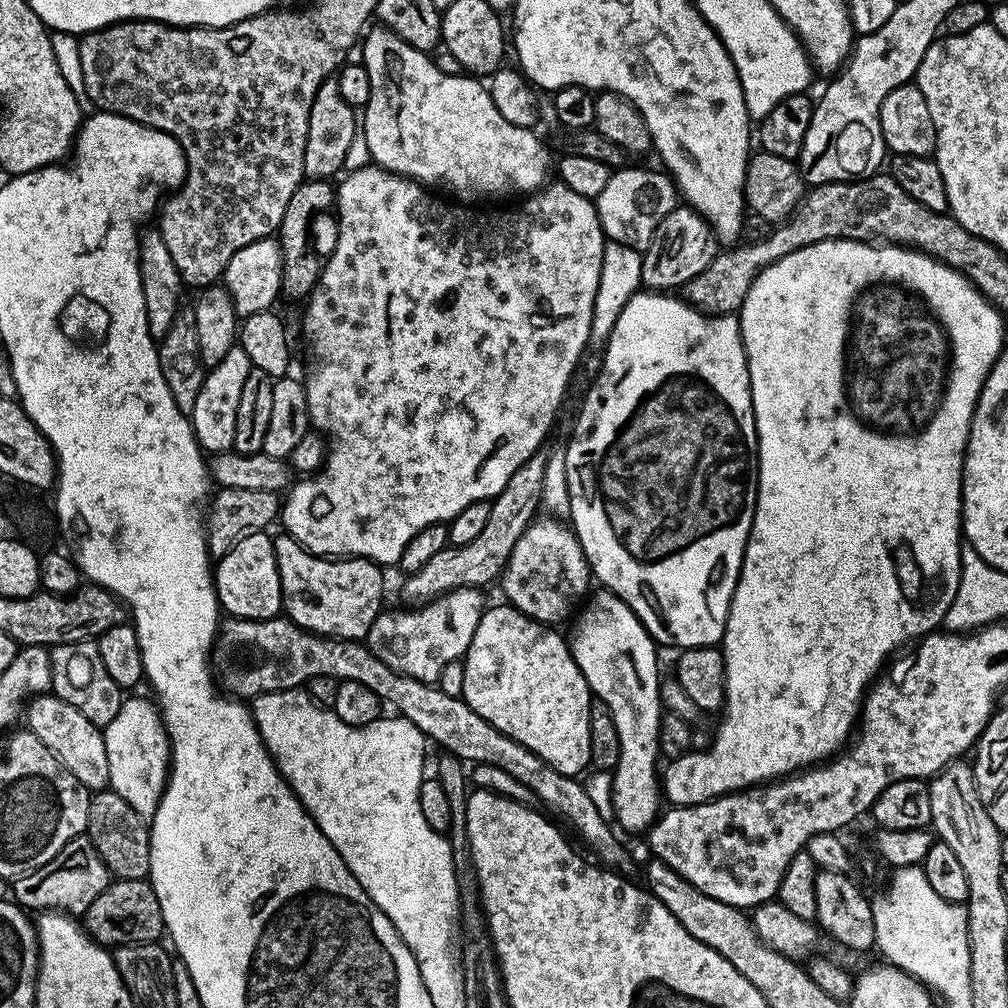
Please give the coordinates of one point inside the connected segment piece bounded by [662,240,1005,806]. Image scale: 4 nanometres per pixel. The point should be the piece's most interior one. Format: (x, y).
(866, 360)

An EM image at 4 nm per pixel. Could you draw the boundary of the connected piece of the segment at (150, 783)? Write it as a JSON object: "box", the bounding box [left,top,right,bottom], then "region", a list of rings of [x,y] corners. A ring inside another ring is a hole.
{"box":[103,696,172,818],"region":[[[132,696],[121,703],[118,714],[103,725],[106,742],[106,762],[110,762],[108,788],[117,792],[140,816],[151,818],[156,813],[164,786],[168,783],[168,770],[172,749],[168,743],[168,731],[164,729],[159,711],[148,700]]]}

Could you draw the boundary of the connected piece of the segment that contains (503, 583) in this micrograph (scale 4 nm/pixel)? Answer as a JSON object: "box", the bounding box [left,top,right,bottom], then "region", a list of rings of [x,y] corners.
{"box":[498,514,589,626],"region":[[[544,514],[533,520],[522,538],[514,542],[514,550],[504,567],[498,587],[504,591],[503,599],[531,620],[560,626],[568,615],[571,617],[581,607],[582,601],[589,595],[588,580],[588,559],[576,533],[563,519]]]}

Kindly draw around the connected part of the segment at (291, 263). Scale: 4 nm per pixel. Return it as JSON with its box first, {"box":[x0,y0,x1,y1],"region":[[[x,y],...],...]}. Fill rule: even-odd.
{"box":[278,179,334,297],"region":[[[305,179],[304,183],[294,190],[294,198],[290,198],[290,206],[286,206],[286,214],[282,218],[278,229],[278,239],[280,242],[281,258],[283,260],[283,287],[282,292],[286,297],[301,296],[307,297],[320,281],[322,271],[322,256],[312,252],[312,244],[308,241],[308,227],[312,224],[312,219],[319,212],[324,212],[333,207],[334,188],[328,180]]]}

